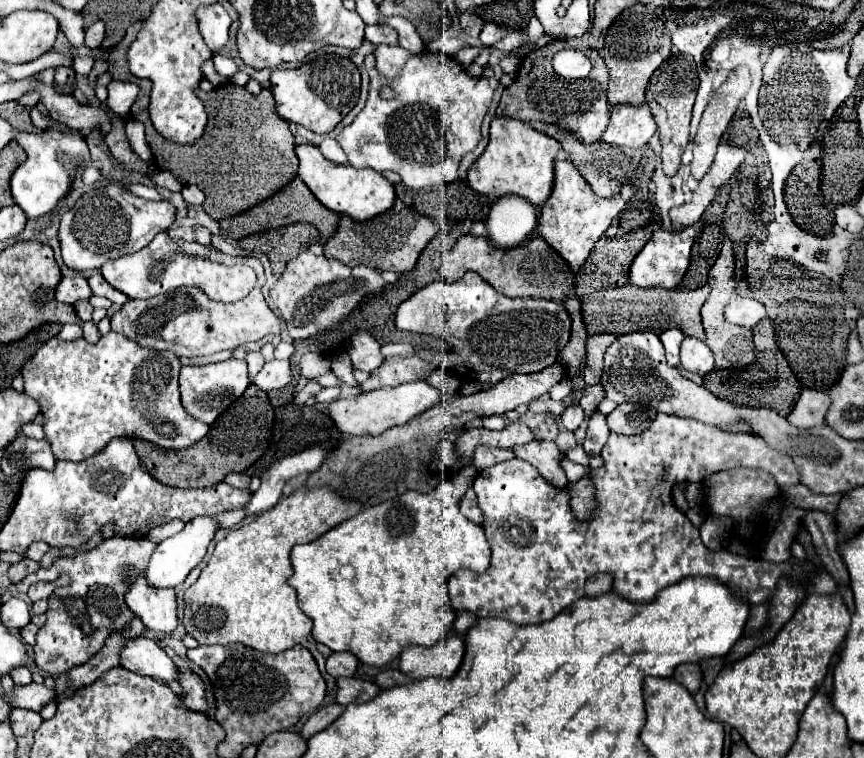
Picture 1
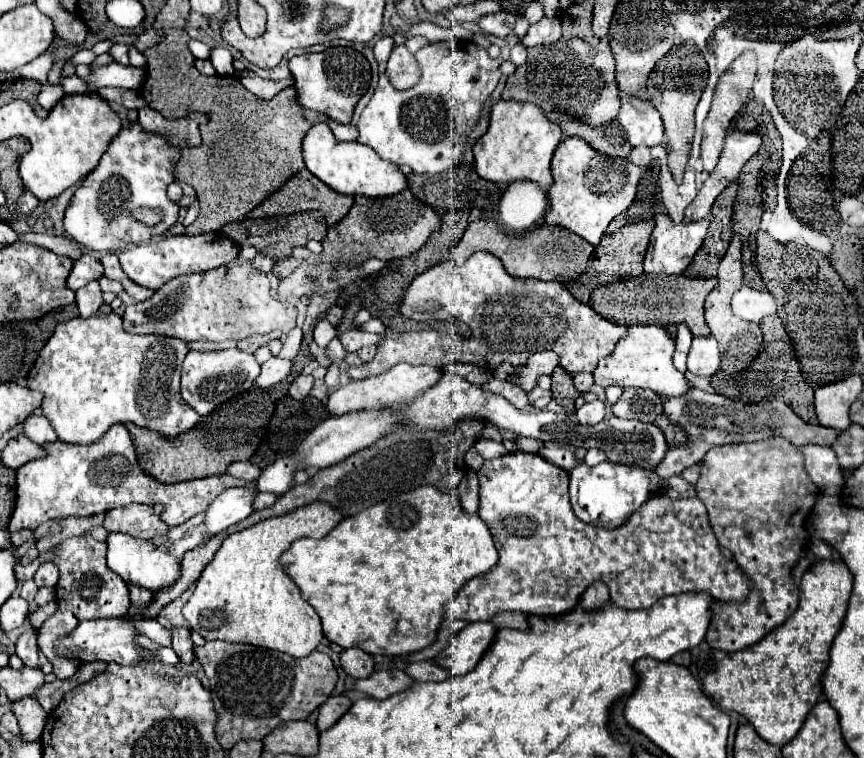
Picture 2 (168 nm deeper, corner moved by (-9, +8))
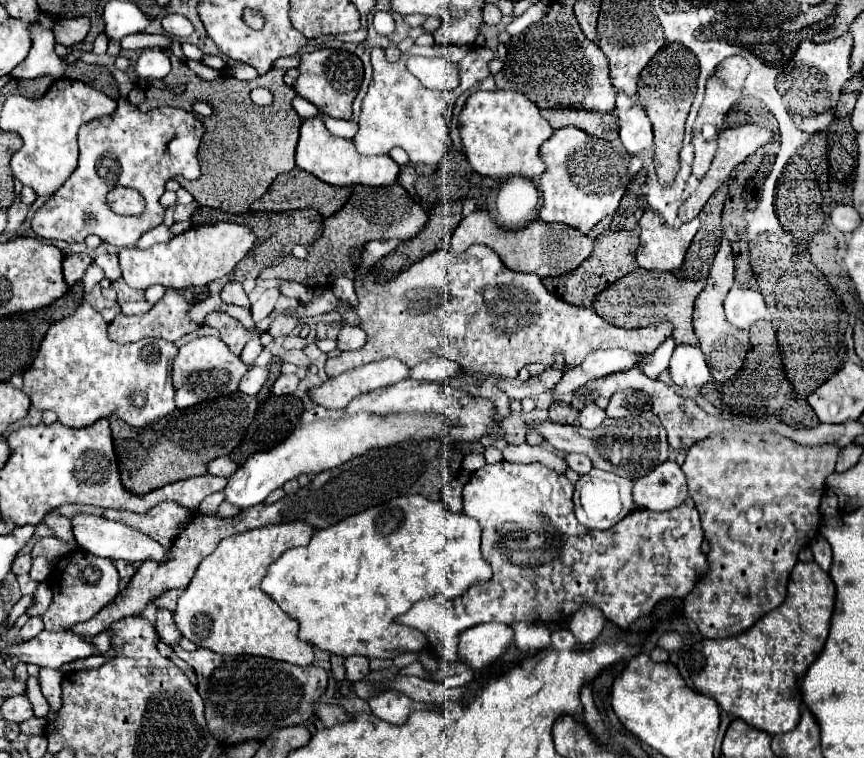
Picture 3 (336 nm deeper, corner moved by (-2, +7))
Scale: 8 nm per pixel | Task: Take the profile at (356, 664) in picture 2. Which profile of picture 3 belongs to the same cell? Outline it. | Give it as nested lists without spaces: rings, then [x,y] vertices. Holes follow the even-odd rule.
[[[348,657],[346,659],[346,677],[348,681],[362,681],[368,675],[368,659],[366,657]]]

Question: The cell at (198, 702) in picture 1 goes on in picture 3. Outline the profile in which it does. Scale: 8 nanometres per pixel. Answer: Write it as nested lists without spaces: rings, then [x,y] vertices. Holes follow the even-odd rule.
[[[156,609],[156,631],[164,643],[174,647],[174,643],[180,641],[180,631],[174,625],[172,613],[168,609]]]

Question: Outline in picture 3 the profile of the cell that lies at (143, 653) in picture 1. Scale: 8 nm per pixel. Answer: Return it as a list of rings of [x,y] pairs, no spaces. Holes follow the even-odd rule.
[[[42,631],[30,641],[12,643],[4,653],[22,663],[34,663],[38,667],[58,669],[64,663],[96,655],[90,639],[84,639],[72,631]]]

